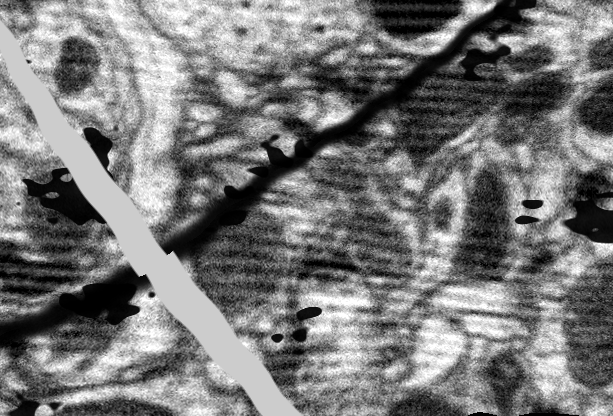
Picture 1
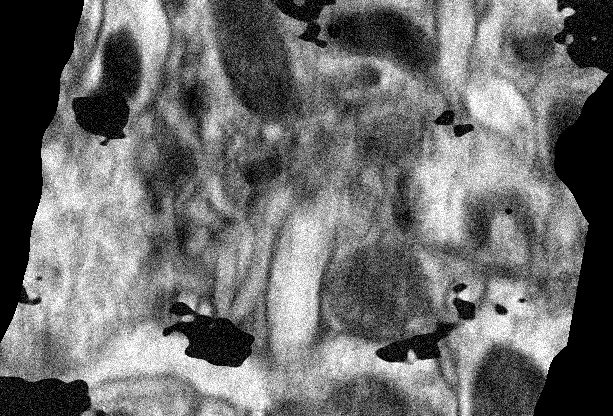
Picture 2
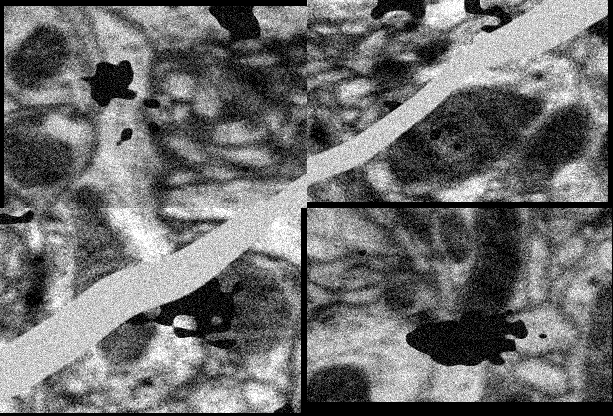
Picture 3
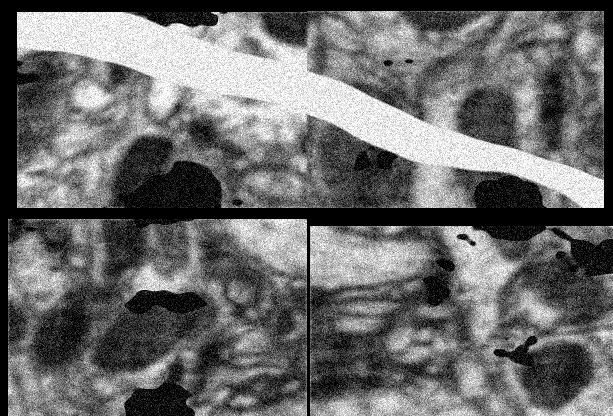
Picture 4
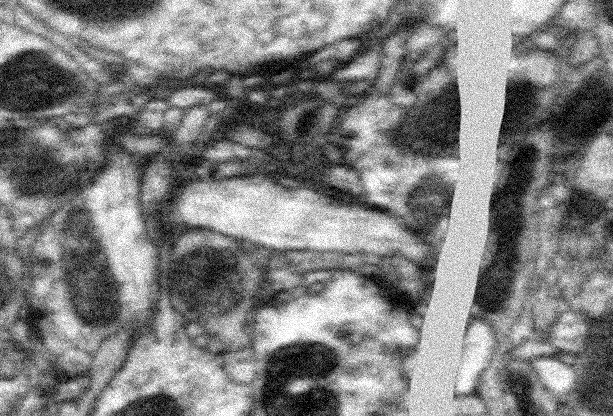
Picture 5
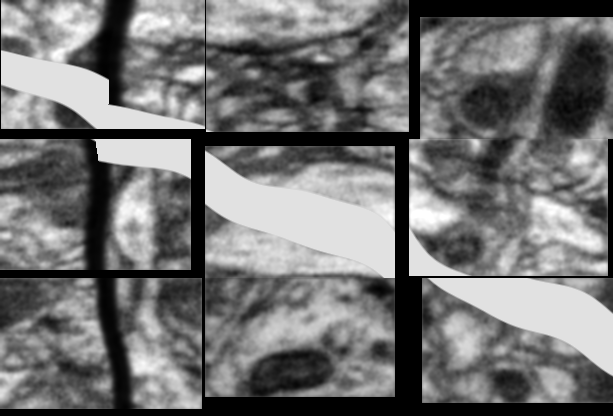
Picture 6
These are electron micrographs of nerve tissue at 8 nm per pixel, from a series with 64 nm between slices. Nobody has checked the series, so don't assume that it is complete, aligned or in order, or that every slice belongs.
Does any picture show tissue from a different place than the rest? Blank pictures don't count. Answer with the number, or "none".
none

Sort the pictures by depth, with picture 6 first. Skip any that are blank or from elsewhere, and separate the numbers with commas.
6, 5, 4, 3, 2, 1

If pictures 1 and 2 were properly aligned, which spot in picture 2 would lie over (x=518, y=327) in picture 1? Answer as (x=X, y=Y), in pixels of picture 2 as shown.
(x=490, y=25)

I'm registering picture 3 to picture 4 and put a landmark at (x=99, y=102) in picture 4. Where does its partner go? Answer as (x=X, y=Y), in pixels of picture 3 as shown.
(x=542, y=371)

